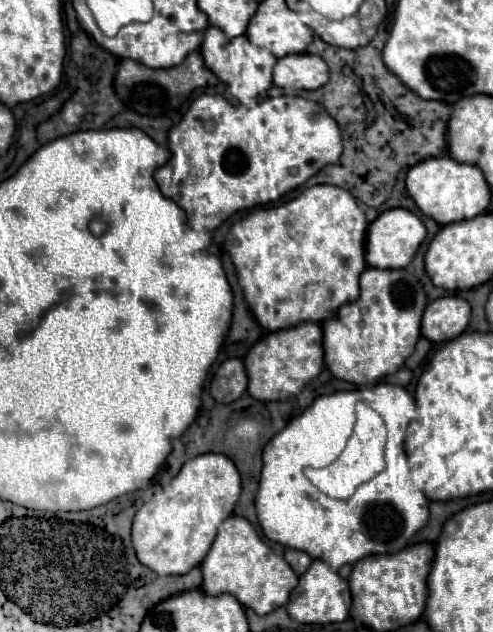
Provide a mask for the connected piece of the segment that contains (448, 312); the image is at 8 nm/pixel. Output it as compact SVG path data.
M439 297L423 313L421 335L431 343L445 343L461 335L471 319L471 307L463 297Z

